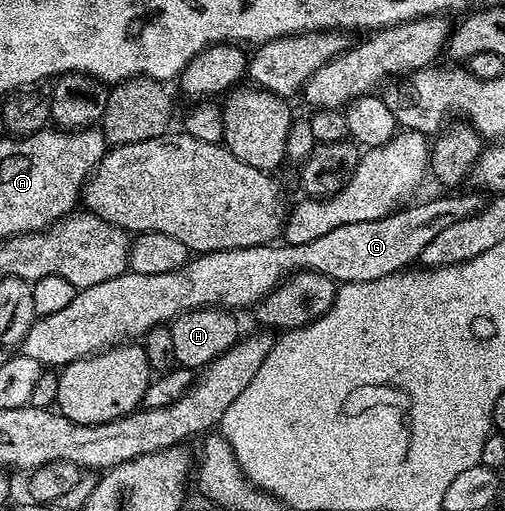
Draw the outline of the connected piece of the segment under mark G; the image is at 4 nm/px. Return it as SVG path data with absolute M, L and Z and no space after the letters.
M477 190L474 191L455 199L411 202L383 219L342 225L307 244L207 251L195 254L172 273L127 270L120 277L112 277L112 281L100 281L100 285L81 288L65 309L35 319L32 329L28 329L20 344L21 354L32 357L32 361L42 364L43 368L61 369L72 361L115 346L127 337L146 335L152 328L169 324L186 311L201 307L253 308L273 287L295 271L324 273L339 284L376 281L380 277L395 275L418 260L424 245L428 245L436 233L482 210L484 199L477 195Z

